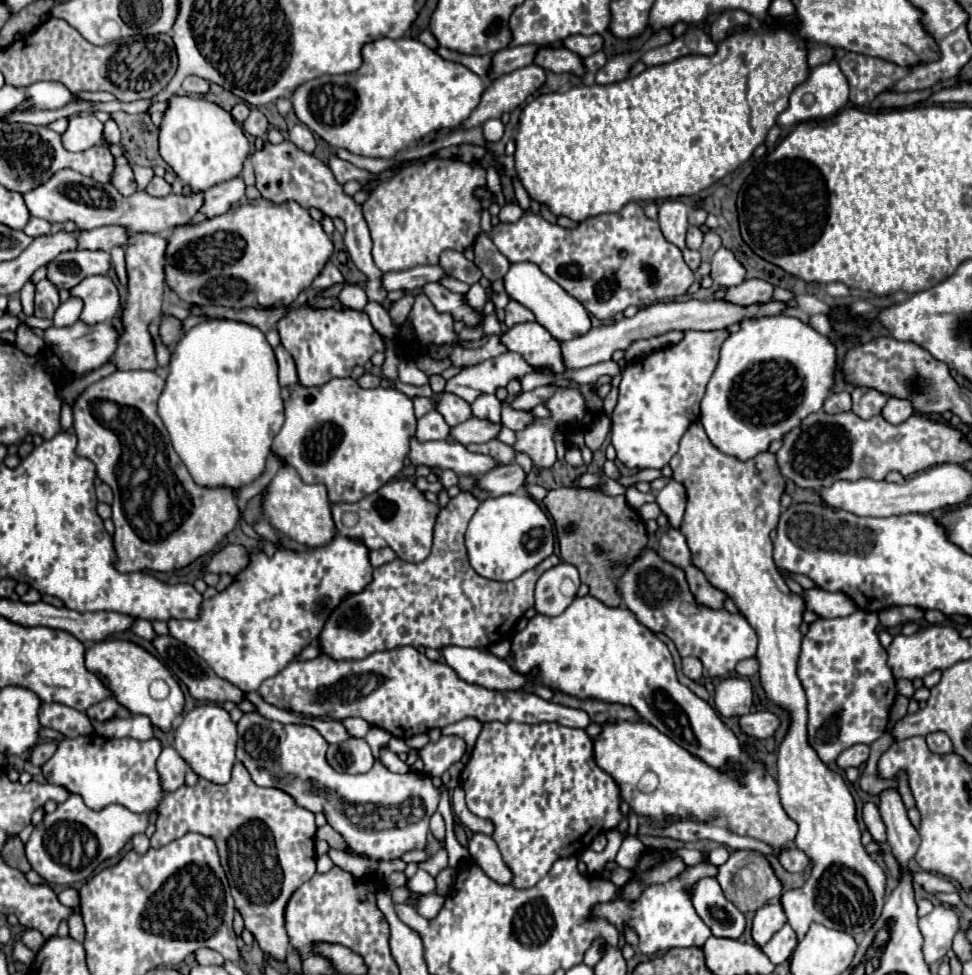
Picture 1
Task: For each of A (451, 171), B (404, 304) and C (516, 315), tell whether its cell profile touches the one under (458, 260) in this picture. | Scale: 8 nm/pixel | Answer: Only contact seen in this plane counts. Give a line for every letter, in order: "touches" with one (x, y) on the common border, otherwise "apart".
A: touches (447, 249)
B: apart
C: apart

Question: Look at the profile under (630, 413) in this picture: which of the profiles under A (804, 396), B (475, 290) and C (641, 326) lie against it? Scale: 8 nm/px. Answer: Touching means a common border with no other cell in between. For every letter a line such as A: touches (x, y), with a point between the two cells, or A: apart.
A: touches (710, 376)
B: apart
C: touches (704, 330)

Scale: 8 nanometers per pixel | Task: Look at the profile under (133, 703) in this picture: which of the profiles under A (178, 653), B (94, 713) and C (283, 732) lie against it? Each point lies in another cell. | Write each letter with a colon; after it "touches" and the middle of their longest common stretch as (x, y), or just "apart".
A: touches (166, 667)
B: touches (117, 701)
C: apart

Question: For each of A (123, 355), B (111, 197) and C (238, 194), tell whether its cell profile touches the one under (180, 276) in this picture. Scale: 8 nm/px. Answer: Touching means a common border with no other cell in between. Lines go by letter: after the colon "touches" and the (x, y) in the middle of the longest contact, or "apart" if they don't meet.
A: touches (163, 265)
B: touches (176, 225)
C: touches (226, 211)

